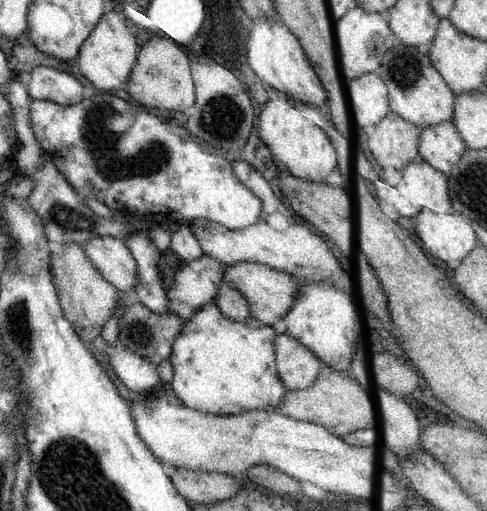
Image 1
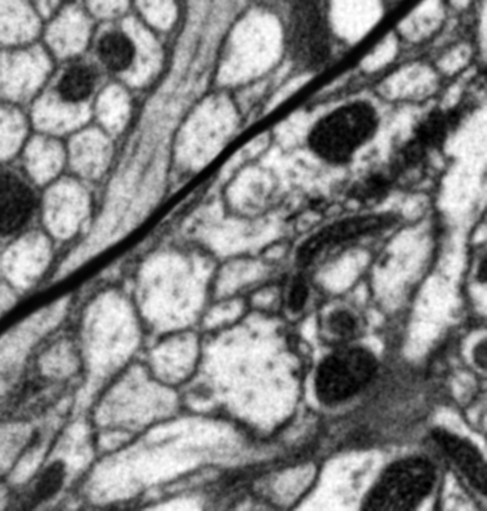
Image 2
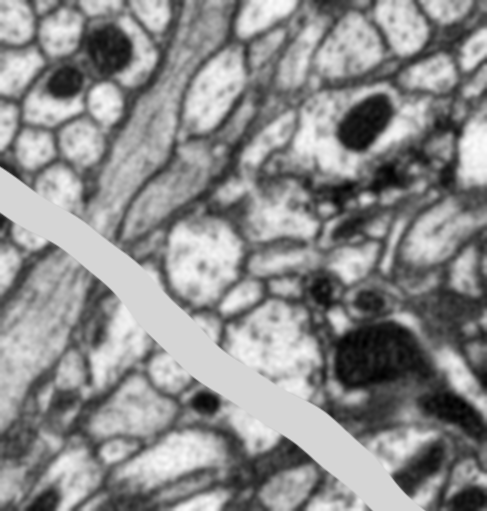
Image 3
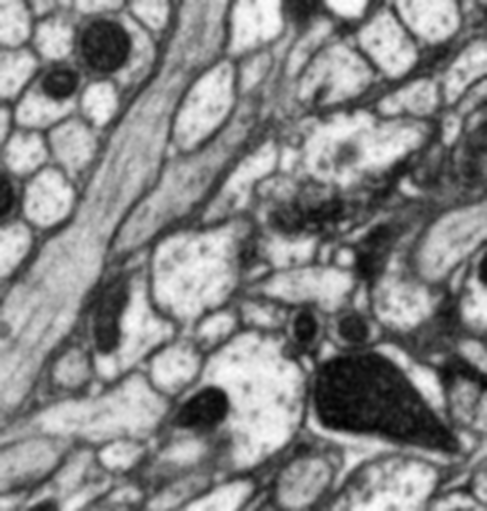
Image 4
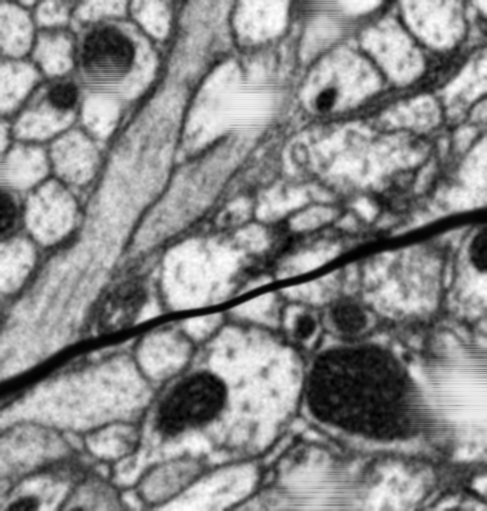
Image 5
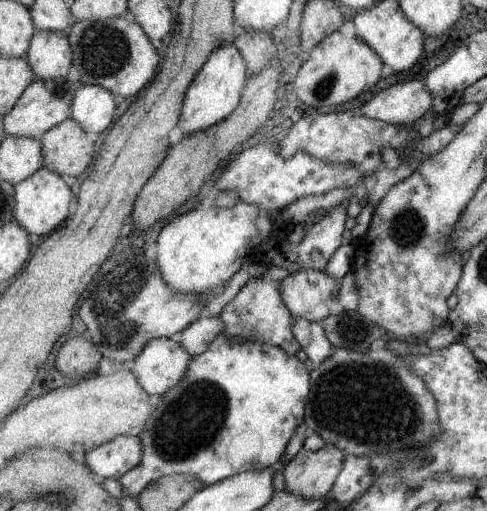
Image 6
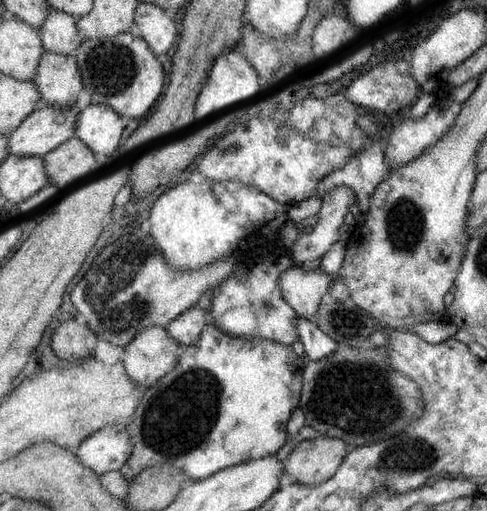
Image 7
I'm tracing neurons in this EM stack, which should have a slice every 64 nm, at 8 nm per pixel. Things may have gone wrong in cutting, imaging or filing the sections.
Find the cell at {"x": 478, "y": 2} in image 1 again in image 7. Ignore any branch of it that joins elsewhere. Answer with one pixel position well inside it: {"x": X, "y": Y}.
{"x": 19, "y": 50}

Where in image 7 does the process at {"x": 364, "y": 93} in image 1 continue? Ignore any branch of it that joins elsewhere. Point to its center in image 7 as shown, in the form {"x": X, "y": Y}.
{"x": 100, "y": 128}

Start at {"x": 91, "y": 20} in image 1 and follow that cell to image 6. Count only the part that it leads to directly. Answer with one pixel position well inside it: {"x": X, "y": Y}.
{"x": 431, "y": 0}

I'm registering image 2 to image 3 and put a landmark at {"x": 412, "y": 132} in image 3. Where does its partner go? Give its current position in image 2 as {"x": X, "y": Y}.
{"x": 393, "y": 139}

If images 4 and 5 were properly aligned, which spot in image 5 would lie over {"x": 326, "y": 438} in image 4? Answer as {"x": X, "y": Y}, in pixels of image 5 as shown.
{"x": 322, "y": 428}

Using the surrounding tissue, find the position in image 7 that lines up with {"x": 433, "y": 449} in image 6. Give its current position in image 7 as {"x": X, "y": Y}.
{"x": 431, "y": 445}

